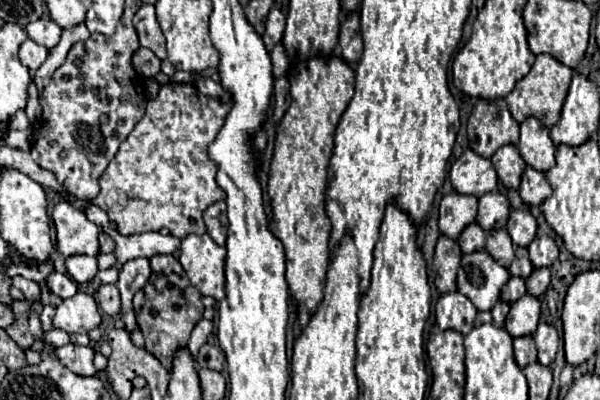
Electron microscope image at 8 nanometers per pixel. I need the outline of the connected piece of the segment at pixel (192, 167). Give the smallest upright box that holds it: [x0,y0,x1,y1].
[92,83,230,239]

